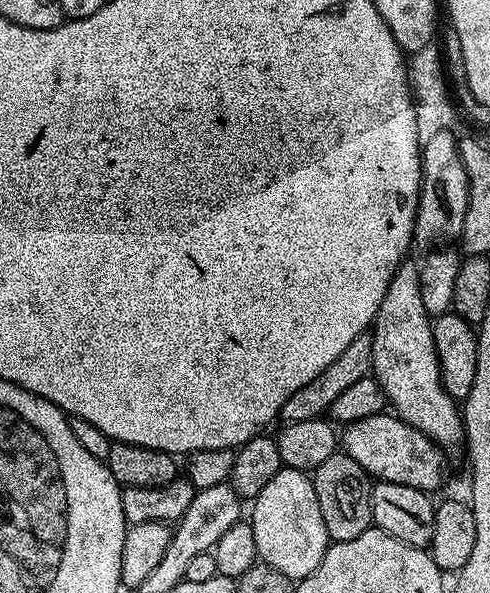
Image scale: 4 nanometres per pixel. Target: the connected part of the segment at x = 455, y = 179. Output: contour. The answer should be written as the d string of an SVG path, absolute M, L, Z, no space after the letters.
M451 130L439 131L427 136L422 143L422 190L420 193L420 209L416 213L416 234L414 236L415 246L425 249L436 249L447 239L455 240L464 228L466 217L466 205L468 204L468 174L462 165L460 148L457 136L452 136Z

